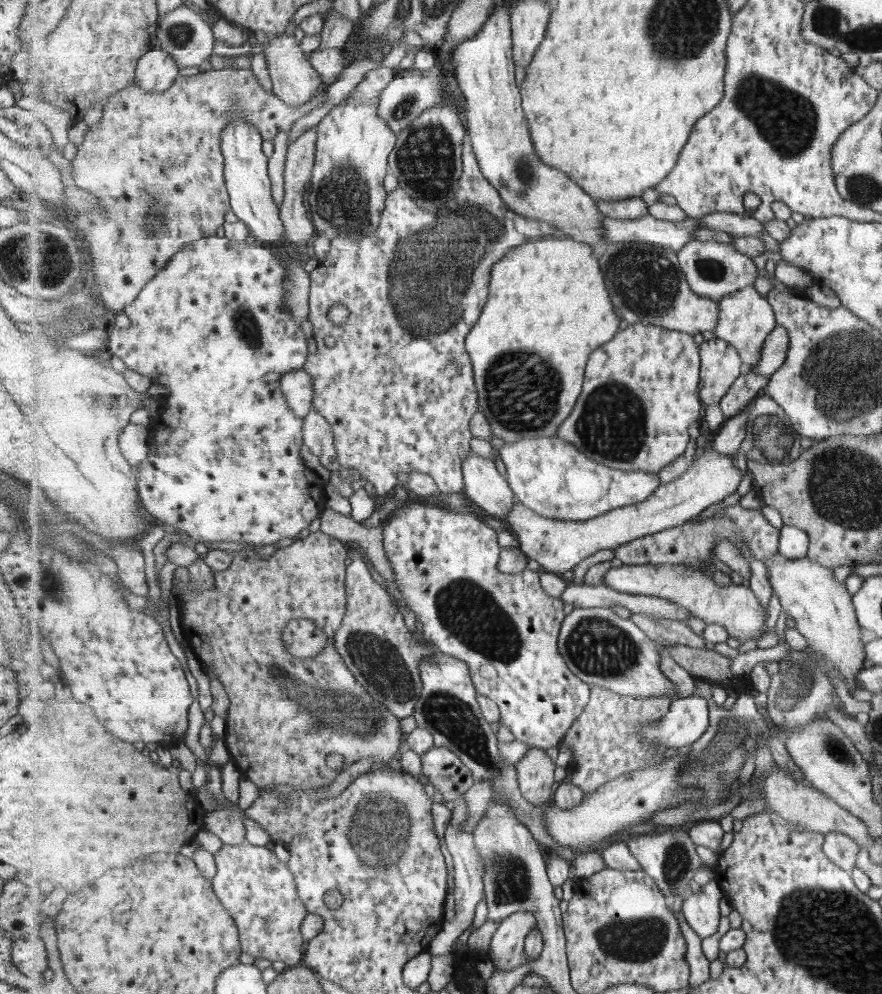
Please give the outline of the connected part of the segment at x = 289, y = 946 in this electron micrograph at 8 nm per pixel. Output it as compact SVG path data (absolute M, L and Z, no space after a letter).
M243 842L222 845L214 853L217 875L213 886L224 907L234 916L240 930L242 952L270 962L277 960L293 967L303 960L302 926L310 910L300 897L296 877L287 863L281 862L271 846Z

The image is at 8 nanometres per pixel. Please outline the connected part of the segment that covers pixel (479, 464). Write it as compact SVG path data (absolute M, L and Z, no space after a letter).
M471 452L464 460L464 479L466 488L463 490L468 498L473 501L480 512L489 514L492 518L507 517L517 502L516 494L508 483L507 477L500 473L494 458L483 458Z

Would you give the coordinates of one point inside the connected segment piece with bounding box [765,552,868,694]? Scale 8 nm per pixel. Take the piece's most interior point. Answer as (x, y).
(823, 609)

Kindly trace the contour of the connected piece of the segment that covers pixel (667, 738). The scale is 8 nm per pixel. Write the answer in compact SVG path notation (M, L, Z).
M699 695L679 698L661 721L639 727L639 736L648 743L684 750L696 743L709 728L709 702Z

